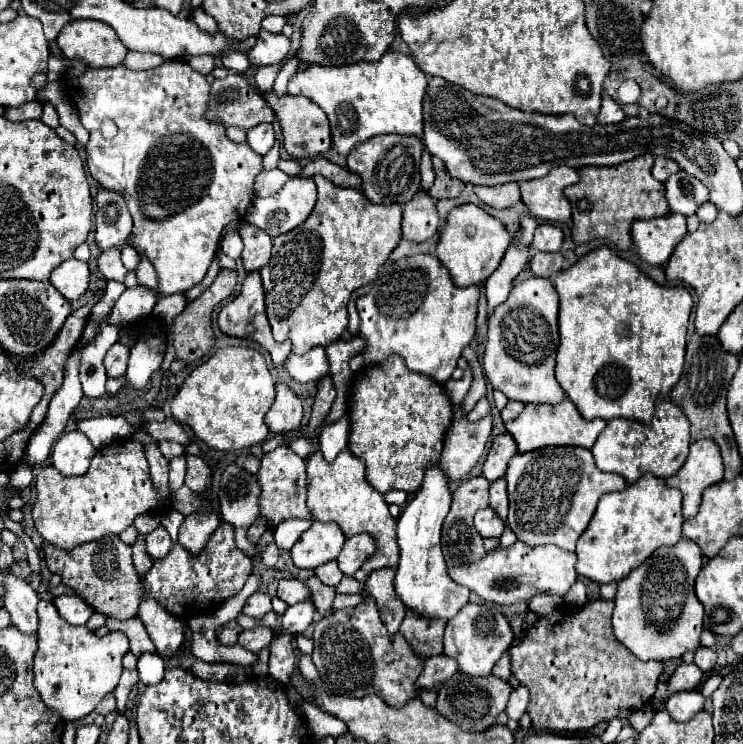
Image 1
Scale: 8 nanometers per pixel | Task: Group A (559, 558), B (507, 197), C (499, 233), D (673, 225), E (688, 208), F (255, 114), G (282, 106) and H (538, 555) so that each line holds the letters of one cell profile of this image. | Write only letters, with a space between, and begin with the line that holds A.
A H
B
C
D
E
F
G

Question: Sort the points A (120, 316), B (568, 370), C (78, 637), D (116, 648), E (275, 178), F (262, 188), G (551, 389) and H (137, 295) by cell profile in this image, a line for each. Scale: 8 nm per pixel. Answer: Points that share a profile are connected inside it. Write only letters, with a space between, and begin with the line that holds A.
A H
B
C D
E F
G

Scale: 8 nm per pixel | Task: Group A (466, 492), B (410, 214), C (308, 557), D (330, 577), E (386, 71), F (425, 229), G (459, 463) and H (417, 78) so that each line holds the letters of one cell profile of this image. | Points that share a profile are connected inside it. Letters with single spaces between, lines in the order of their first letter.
A
B F
C
D
E H
G

